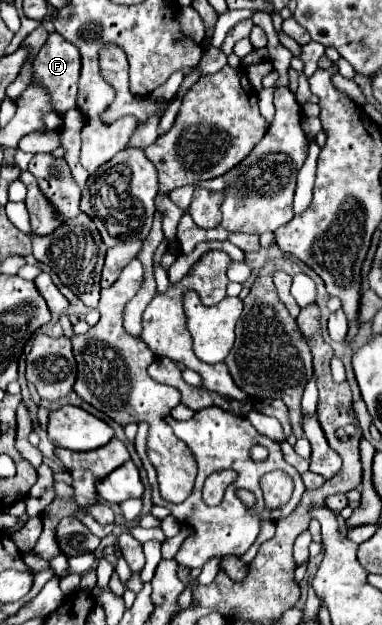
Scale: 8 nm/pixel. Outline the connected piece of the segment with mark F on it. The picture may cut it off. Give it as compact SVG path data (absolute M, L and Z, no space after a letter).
M52 32L46 40L46 44L42 46L42 50L38 52L36 60L34 60L34 80L42 82L48 92L52 94L52 106L54 110L64 116L70 108L76 106L76 82L80 76L80 54L78 48L70 42L66 42L60 34Z

